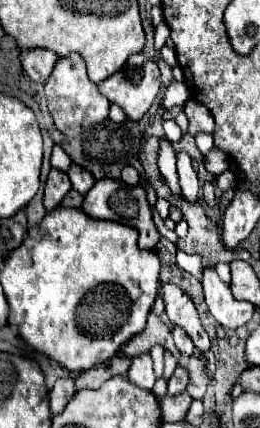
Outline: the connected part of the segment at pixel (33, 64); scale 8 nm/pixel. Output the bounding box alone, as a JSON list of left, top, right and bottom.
[20,48,58,82]

